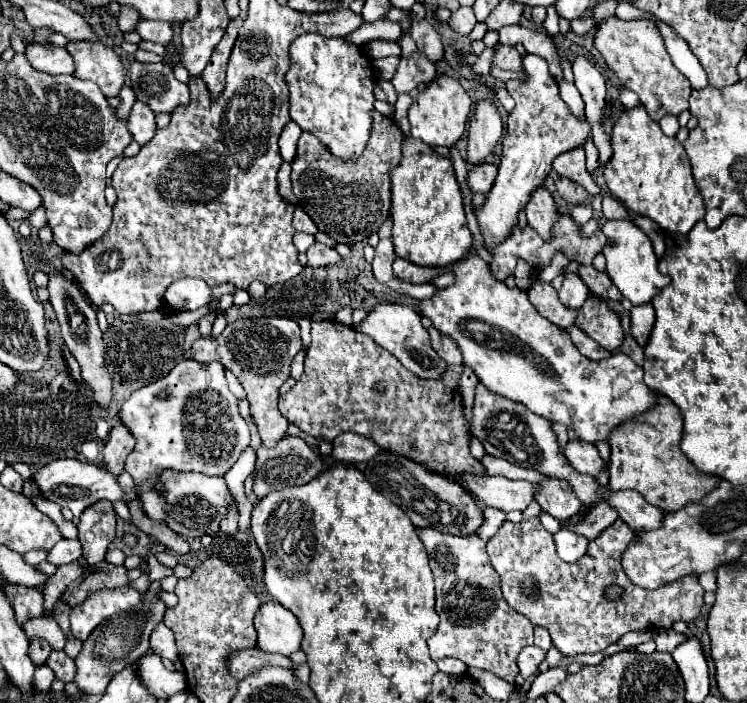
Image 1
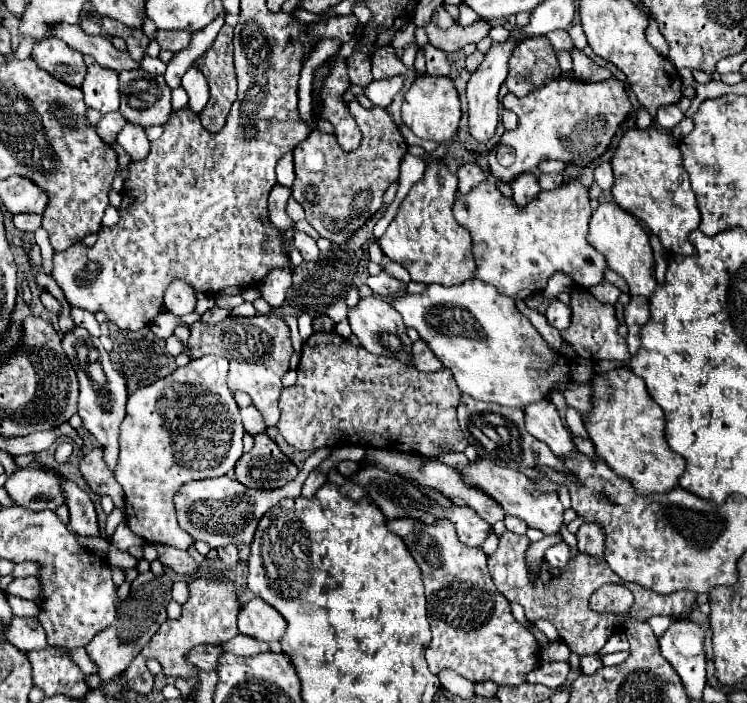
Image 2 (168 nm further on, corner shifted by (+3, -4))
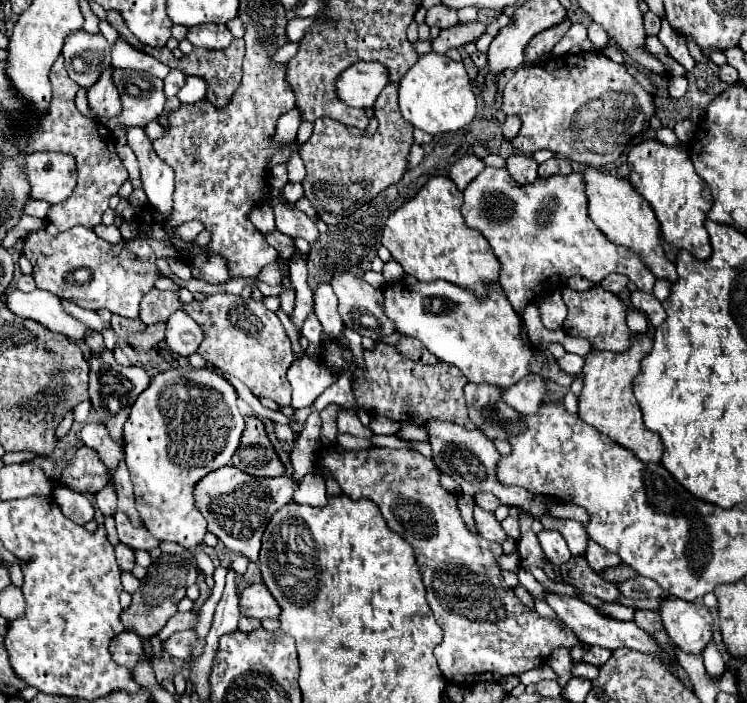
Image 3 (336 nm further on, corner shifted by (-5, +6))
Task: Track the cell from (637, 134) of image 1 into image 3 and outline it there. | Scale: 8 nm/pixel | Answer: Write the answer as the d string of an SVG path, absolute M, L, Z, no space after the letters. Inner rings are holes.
M647 139L631 147L627 165L631 167L629 181L635 185L635 191L653 207L665 241L705 261L711 255L711 243L703 223L713 205L713 197L709 185L697 175L687 149L683 145L665 145L657 139Z

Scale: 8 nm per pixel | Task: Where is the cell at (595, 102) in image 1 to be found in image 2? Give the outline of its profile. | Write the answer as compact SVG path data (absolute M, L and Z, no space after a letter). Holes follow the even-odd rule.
M601 163L597 165L595 169L595 185L601 189L601 191L611 191L613 187L613 173L611 173L611 165L609 163Z

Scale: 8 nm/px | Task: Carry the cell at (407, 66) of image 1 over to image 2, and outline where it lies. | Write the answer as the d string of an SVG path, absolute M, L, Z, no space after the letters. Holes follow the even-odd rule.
M397 75L397 77L391 77L391 79L383 79L383 81L371 81L365 89L363 89L363 95L373 103L373 105L379 105L379 107L387 107L393 97L401 91L403 87L403 77Z

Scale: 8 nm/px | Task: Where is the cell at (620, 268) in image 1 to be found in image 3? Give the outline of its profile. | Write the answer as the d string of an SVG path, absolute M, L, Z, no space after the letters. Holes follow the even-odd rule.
M585 169L585 183L587 183L587 197L589 197L589 217L597 225L597 229L613 243L629 247L631 251L639 253L643 265L657 277L665 277L669 281L677 281L675 265L665 257L661 239L659 239L659 221L651 209L651 205L633 189L627 179L619 179L615 175Z

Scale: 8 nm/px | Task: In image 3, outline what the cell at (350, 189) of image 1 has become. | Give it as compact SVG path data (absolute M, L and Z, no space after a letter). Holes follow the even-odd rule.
M389 83L373 107L379 119L379 127L373 135L353 137L339 121L321 117L315 121L313 135L299 151L307 167L307 175L303 179L305 197L315 207L319 219L327 225L337 225L345 215L367 205L389 185L397 183L407 169L407 153L413 145L413 125L399 115L397 85Z

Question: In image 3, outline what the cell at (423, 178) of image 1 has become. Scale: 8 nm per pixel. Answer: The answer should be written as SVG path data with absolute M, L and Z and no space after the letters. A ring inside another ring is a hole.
M435 175L417 191L413 199L405 201L405 205L389 217L381 243L391 251L393 259L403 265L407 275L413 275L419 281L453 281L455 285L471 289L483 297L483 283L497 281L499 261L485 237L481 237L477 229L469 229L465 225L459 211L461 203L463 193L457 185L453 185L449 177Z

